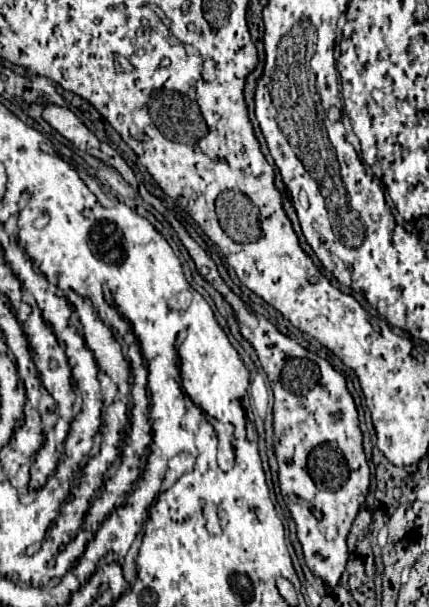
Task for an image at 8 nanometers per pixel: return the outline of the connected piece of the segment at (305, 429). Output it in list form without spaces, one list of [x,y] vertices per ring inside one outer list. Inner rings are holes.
[[[47,105],[43,111],[43,119],[65,139],[69,139],[77,149],[87,151],[89,155],[101,159],[103,163],[111,163],[123,179],[138,191],[143,200],[165,217],[177,233],[183,247],[187,249],[187,253],[191,255],[191,259],[195,261],[195,267],[201,273],[201,277],[209,281],[223,295],[223,299],[233,307],[235,319],[239,323],[239,331],[255,349],[275,395],[273,449],[279,467],[277,469],[279,489],[283,491],[285,505],[297,525],[297,539],[301,541],[305,563],[315,577],[323,579],[327,587],[335,587],[347,563],[347,545],[345,545],[347,533],[369,491],[369,465],[361,445],[357,409],[351,393],[347,391],[345,377],[337,373],[323,357],[303,349],[293,339],[275,331],[275,327],[265,317],[255,315],[225,285],[213,259],[189,237],[186,229],[162,202],[138,181],[132,169],[125,165],[121,155],[109,145],[101,143],[69,109],[59,105]],[[309,453],[311,453],[311,467],[309,467]]]

